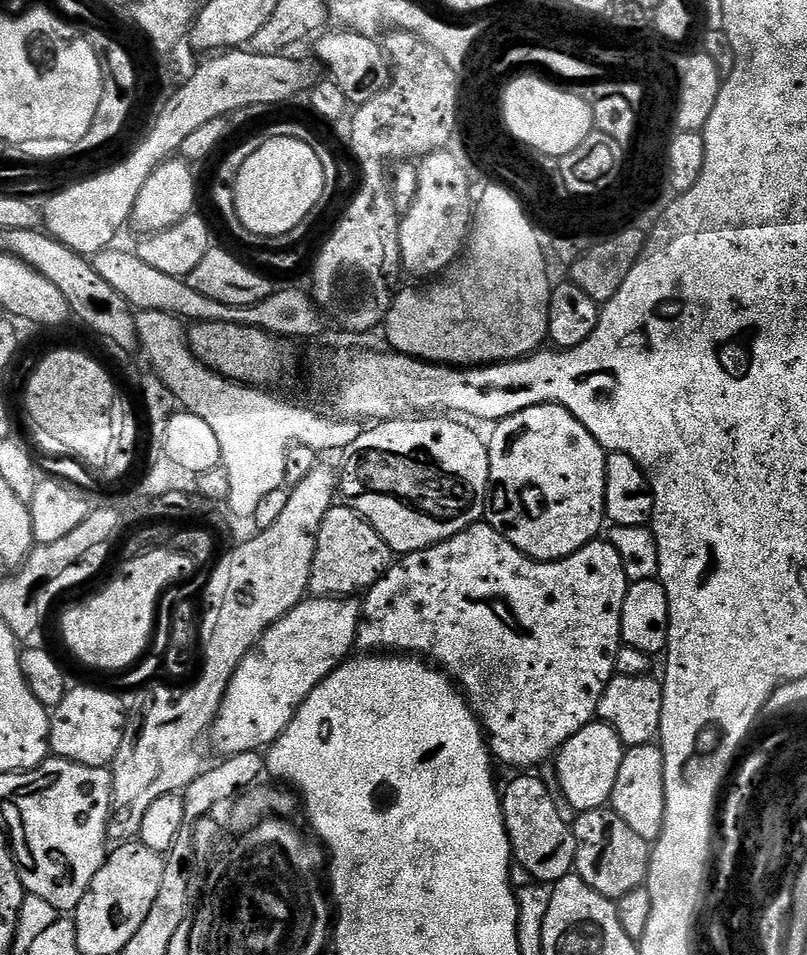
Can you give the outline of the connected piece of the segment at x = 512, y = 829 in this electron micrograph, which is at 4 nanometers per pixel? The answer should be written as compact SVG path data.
M516 774L502 788L504 821L510 838L514 860L530 870L533 881L555 884L573 875L576 866L576 835L572 833L570 820L560 813L557 797L536 774Z

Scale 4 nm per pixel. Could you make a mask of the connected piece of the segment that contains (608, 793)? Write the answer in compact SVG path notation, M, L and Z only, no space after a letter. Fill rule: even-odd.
M603 722L586 725L563 744L555 757L554 767L560 782L559 793L573 808L573 813L603 808L611 801L614 782L618 782L618 766L622 766L625 751L626 746L616 731Z

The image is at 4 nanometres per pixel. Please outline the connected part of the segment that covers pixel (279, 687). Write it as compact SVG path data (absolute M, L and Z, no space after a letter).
M335 596L305 598L301 600L300 603L295 604L295 606L292 607L281 620L274 622L269 626L269 628L262 634L262 638L259 642L248 651L246 658L242 660L238 666L238 670L236 670L230 678L230 686L226 690L222 706L218 710L216 720L210 729L211 741L213 739L216 742L216 748L220 751L220 754L223 754L224 756L233 756L239 752L260 752L261 750L267 749L269 744L273 744L273 742L288 729L290 722L294 718L294 714L300 709L302 702L306 702L306 698L309 694L313 692L339 664L343 664L345 660L353 655L352 648L355 649L357 647L356 635L358 634L358 626L360 625L361 607L361 601L356 598L337 598Z

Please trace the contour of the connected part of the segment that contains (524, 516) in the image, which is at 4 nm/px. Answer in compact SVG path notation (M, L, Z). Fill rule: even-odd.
M557 404L527 408L499 421L493 428L496 429L492 437L489 435L486 440L490 458L486 523L501 532L520 552L545 562L564 560L597 539L601 535L600 527L606 524L604 495L608 458L590 430Z

